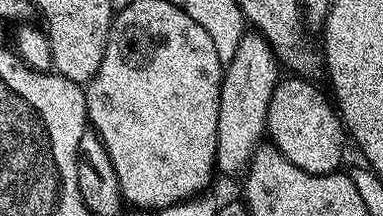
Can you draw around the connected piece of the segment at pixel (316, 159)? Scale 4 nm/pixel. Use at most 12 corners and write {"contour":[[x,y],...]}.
{"contour":[[281,78],[266,135],[311,175],[344,159],[346,128],[315,82]]}

